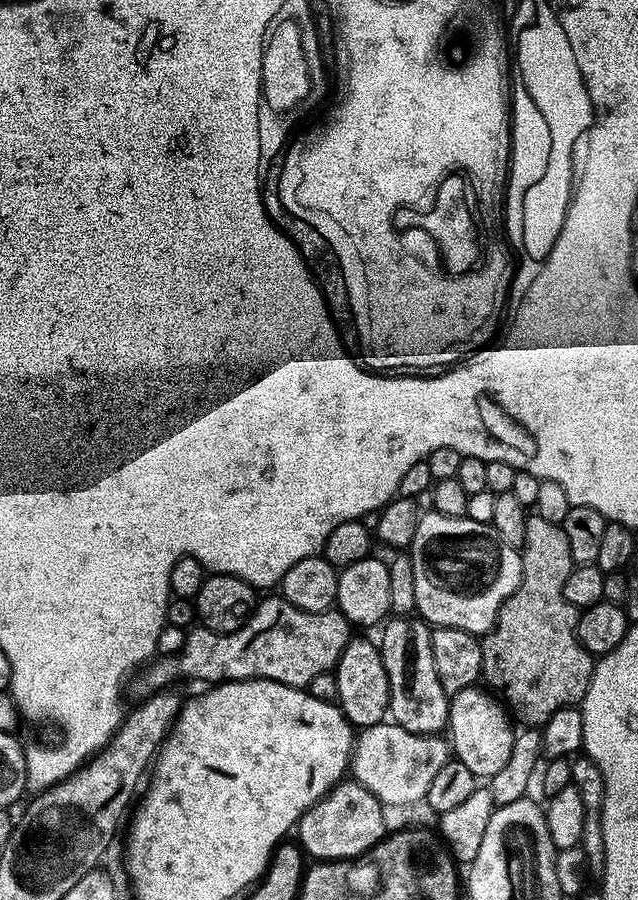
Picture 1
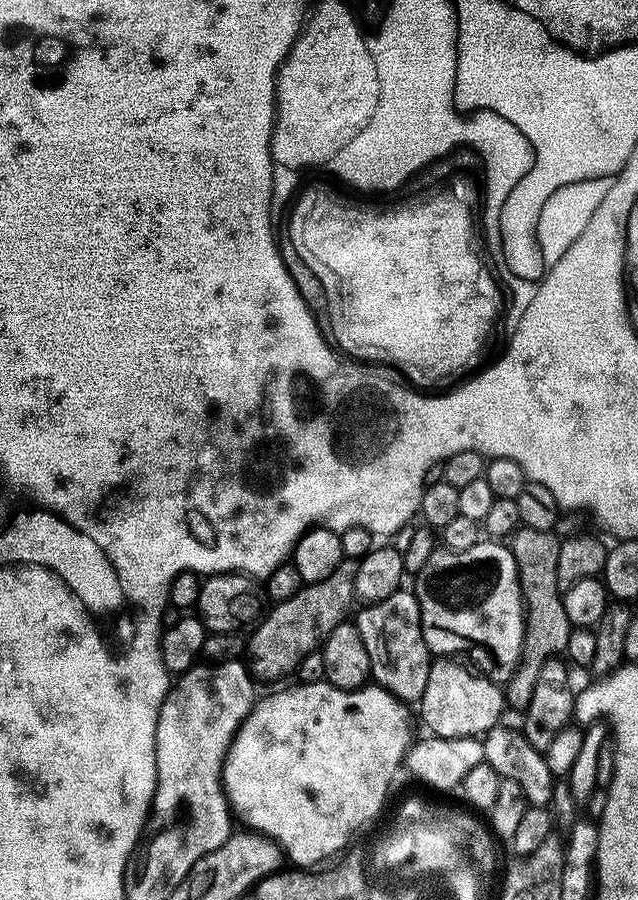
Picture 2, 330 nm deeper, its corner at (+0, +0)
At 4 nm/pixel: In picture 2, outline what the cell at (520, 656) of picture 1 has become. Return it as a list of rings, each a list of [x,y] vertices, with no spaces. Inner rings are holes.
[[[521,526],[510,537],[520,592],[524,596],[524,645],[520,665],[506,685],[506,704],[509,709],[523,710],[528,707],[530,697],[534,694],[534,682],[538,682],[542,666],[564,652],[572,633],[572,623],[570,618],[566,618],[562,589],[558,586],[558,550],[561,537],[556,535],[555,531]]]

